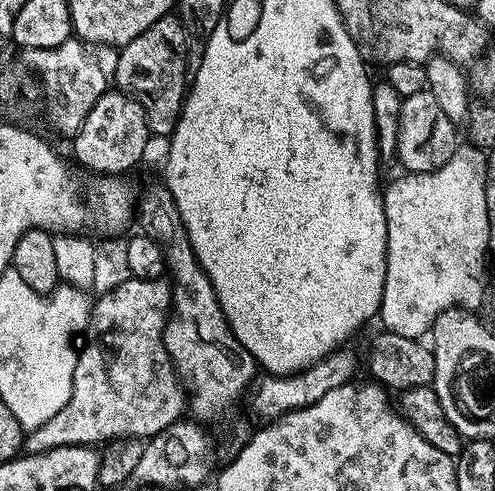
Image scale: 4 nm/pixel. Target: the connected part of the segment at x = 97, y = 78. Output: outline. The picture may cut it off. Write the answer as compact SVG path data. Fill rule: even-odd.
M71 37L63 41L63 45L55 45L51 49L28 49L24 52L24 62L39 76L44 98L49 99L49 119L66 137L76 135L87 121L87 113L95 109L95 101L110 90L111 79L105 76L101 63L89 51L82 40Z

